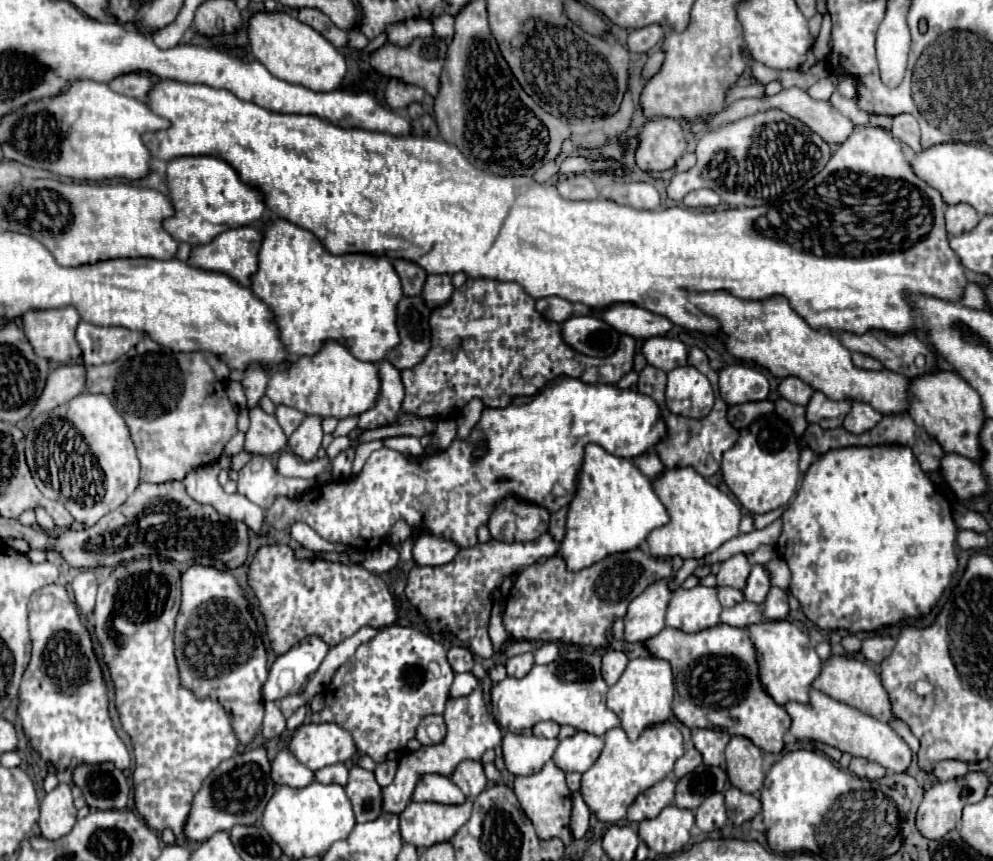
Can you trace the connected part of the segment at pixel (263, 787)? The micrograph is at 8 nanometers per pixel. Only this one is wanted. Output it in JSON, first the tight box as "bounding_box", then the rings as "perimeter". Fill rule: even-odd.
{"bounding_box":[184,746,276,842],"perimeter":[[[260,746],[256,750],[246,750],[238,756],[232,756],[232,760],[220,762],[220,766],[212,770],[192,800],[188,824],[184,824],[186,840],[202,842],[218,830],[232,830],[238,824],[254,824],[262,816],[274,790],[276,784],[270,778],[270,760],[266,748]]]}

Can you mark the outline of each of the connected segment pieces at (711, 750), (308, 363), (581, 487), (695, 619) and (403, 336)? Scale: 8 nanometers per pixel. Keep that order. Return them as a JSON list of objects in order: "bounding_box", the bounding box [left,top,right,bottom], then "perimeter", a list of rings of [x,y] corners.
[{"bounding_box":[692,730,730,766],"perimeter":[[[692,730],[692,742],[708,766],[724,764],[724,748],[728,740],[730,736],[722,730]]]},{"bounding_box":[266,340,378,420],"perimeter":[[[334,340],[324,342],[320,352],[314,356],[300,356],[294,362],[284,362],[272,372],[266,388],[266,394],[274,404],[284,404],[304,414],[316,414],[322,418],[336,416],[338,420],[370,410],[378,400],[378,392],[378,366],[356,360],[342,344]]]},{"bounding_box":[556,444,668,572],"perimeter":[[[588,444],[576,480],[576,496],[568,504],[566,536],[560,542],[556,556],[564,558],[566,568],[576,572],[600,562],[604,556],[634,550],[646,540],[650,530],[664,526],[666,522],[668,512],[664,504],[652,490],[652,482],[634,466],[634,462],[612,456],[598,444]]]},{"bounding_box":[666,586,722,632],"perimeter":[[[694,586],[690,590],[678,588],[668,604],[666,626],[682,632],[700,632],[720,622],[722,606],[716,596],[716,588]]]},{"bounding_box":[388,296,430,370],"perimeter":[[[402,296],[396,306],[396,326],[400,344],[388,352],[388,362],[398,370],[416,366],[430,348],[430,308],[422,296]]]}]

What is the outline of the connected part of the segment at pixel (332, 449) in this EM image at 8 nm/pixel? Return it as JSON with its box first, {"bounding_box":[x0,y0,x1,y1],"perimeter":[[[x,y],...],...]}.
{"bounding_box":[326,436,358,460],"perimeter":[[[340,436],[340,438],[334,438],[332,442],[330,442],[330,446],[326,448],[326,456],[332,460],[332,458],[336,458],[342,450],[346,450],[348,446],[356,446],[358,442],[352,442],[348,436]]]}

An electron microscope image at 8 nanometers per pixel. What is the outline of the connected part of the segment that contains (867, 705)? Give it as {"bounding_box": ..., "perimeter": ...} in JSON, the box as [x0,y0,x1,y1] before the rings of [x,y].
{"bounding_box":[812,654,894,722],"perimeter":[[[832,654],[828,660],[824,660],[824,668],[820,672],[820,676],[816,678],[816,684],[812,684],[816,690],[832,696],[834,700],[846,702],[850,706],[856,706],[858,710],[882,720],[882,722],[890,722],[894,718],[892,714],[892,706],[888,700],[888,694],[878,678],[878,674],[862,660],[852,658],[852,656],[838,656]]]}

